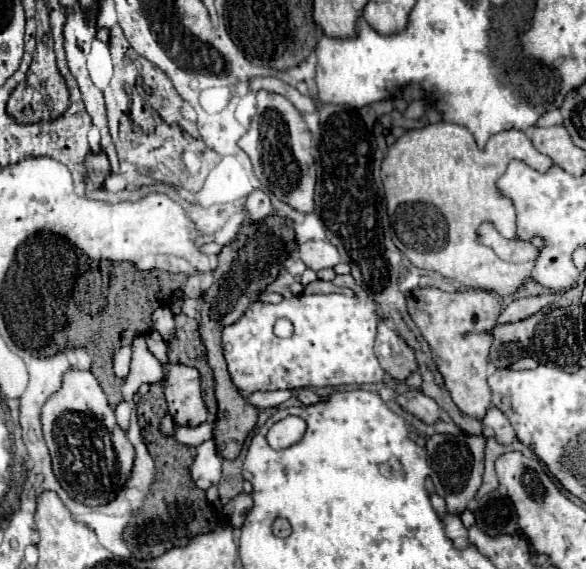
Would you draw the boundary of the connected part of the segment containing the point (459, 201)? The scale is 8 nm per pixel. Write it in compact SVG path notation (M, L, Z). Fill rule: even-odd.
M448 122L428 124L420 130L408 130L402 138L398 138L396 144L388 148L388 154L382 162L382 184L386 190L388 216L396 238L402 244L398 246L398 250L414 266L438 272L440 276L458 282L466 288L488 290L498 296L516 294L532 278L534 262L504 262L494 254L492 248L478 242L478 228L484 222L494 224L494 228L504 238L516 238L516 208L508 208L508 198L496 188L496 180L506 172L510 160L520 160L538 172L548 172L554 166L554 162L546 154L538 152L528 140L528 136L520 130L506 130L494 134L484 150L476 146L472 134L464 126Z

